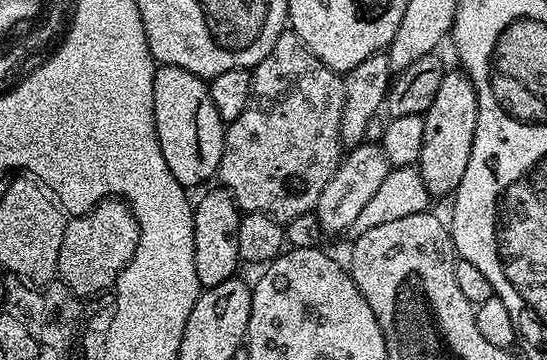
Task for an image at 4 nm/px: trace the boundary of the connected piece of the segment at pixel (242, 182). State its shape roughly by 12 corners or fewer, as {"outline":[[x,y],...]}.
{"outline":[[285,30],[227,125],[241,213],[299,221],[342,159],[341,73]]}

